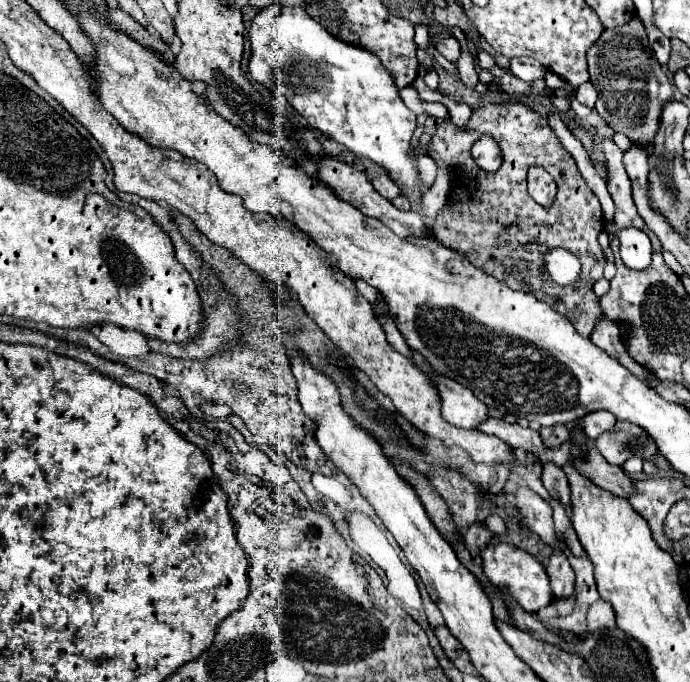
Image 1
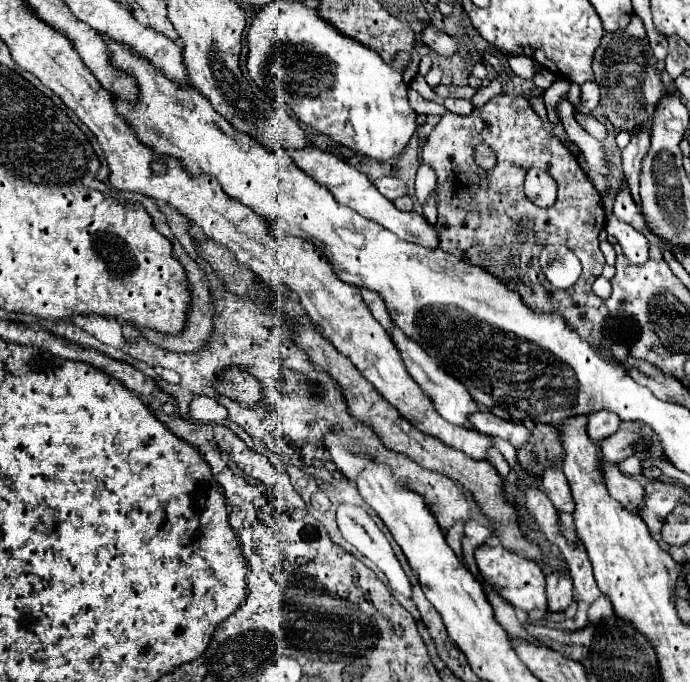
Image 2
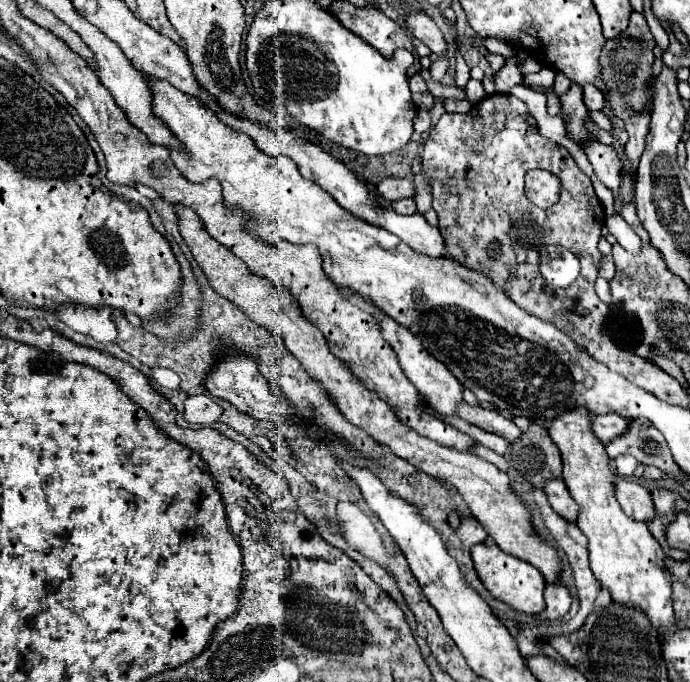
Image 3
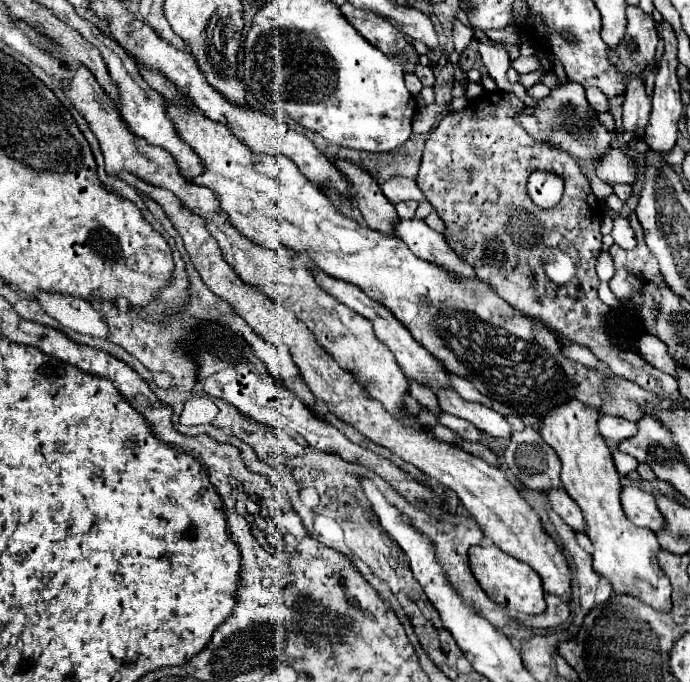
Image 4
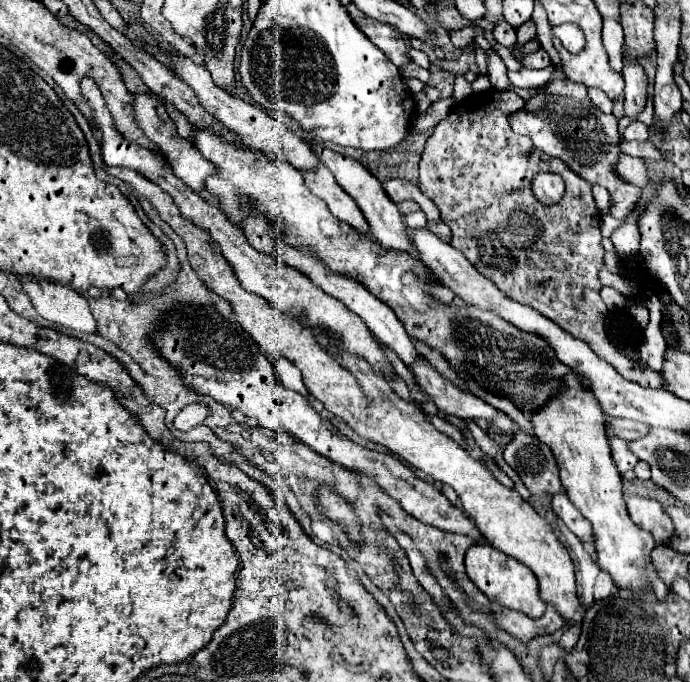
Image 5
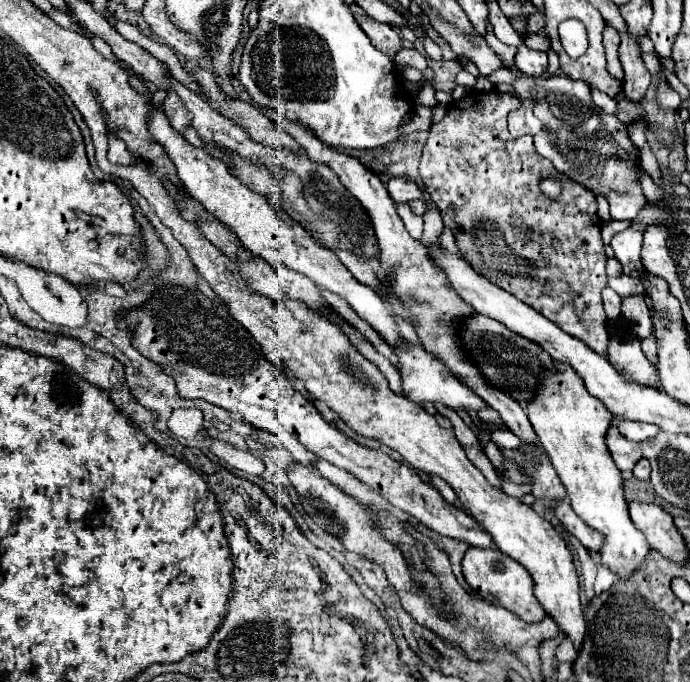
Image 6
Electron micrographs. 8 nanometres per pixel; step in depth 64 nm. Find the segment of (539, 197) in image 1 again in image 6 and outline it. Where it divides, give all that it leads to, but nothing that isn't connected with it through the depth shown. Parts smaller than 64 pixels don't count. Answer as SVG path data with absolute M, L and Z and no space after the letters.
M544 178L544 180L540 180L540 188L542 188L544 196L548 196L548 198L558 198L560 192L562 192L562 184L560 184L558 178Z

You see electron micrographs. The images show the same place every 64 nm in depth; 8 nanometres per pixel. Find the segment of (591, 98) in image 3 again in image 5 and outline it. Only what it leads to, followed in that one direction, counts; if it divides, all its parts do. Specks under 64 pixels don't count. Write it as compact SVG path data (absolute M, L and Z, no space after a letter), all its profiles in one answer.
M588 88L588 98L590 98L592 104L594 104L596 108L600 108L602 112L606 112L606 114L612 112L612 100L610 100L604 92L600 92L600 88Z

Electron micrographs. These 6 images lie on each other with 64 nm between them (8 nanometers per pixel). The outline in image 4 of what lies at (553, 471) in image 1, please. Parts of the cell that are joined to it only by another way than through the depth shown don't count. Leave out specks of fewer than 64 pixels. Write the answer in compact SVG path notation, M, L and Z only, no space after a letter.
M550 488L546 492L548 502L552 506L552 510L576 532L584 532L584 520L582 520L582 512L578 508L576 502L572 502L572 498L568 496L568 492L564 488Z

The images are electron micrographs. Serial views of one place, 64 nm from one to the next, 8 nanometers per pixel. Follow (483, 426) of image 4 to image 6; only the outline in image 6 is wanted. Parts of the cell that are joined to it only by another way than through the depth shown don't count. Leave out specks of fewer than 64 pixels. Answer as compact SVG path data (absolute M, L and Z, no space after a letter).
M408 344L406 352L396 348L396 354L400 360L402 388L404 388L404 394L412 402L416 402L416 404L434 402L434 404L448 406L452 410L474 410L474 412L478 412L478 408L486 406L484 400L480 400L474 392L468 392L468 388L464 388L464 384L460 384L454 376L450 376L448 368L444 368L444 364L440 364L440 360L434 358L430 352L426 352L422 346Z

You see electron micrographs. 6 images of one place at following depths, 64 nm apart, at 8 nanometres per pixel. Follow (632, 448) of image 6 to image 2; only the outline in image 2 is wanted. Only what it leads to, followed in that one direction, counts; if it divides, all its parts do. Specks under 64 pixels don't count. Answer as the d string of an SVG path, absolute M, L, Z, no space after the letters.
M630 456L630 458L622 460L622 462L618 464L618 468L620 468L626 476L638 476L638 474L642 474L642 464L640 464L640 460L638 460L636 456Z

